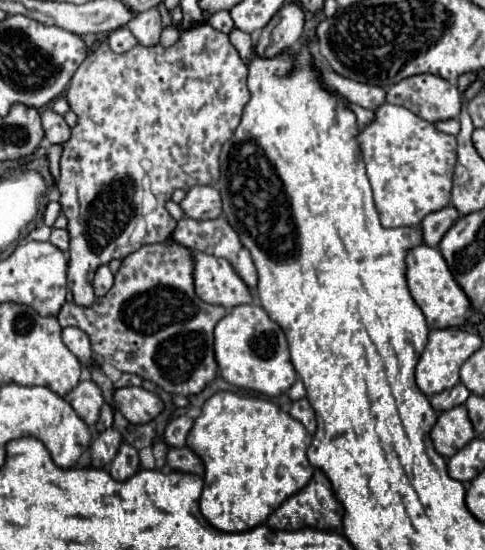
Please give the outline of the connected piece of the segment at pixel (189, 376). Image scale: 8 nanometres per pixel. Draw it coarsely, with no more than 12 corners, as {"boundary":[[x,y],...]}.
{"boundary":[[168,238],[122,260],[62,328],[98,358],[180,396],[218,374],[222,306],[194,292]]}

